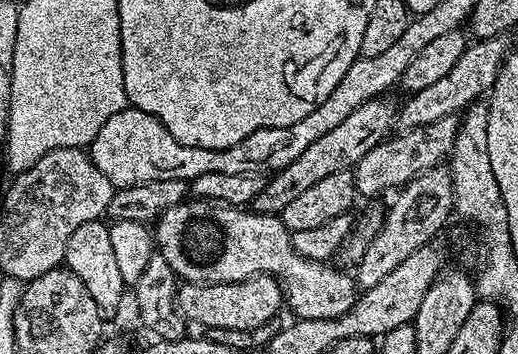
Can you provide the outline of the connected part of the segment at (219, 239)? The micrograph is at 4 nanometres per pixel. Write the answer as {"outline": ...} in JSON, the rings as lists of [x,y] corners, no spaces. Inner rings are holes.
{"outline":[[[190,197],[165,211],[153,224],[152,234],[157,254],[162,254],[163,261],[167,263],[165,266],[182,283],[239,283],[254,275],[272,275],[282,288],[285,306],[291,307],[295,311],[293,314],[300,319],[340,317],[352,309],[360,294],[353,274],[345,275],[325,262],[300,257],[292,247],[291,232],[286,230],[277,215],[260,215],[253,209],[239,209],[228,203],[211,203],[208,199]]]}

